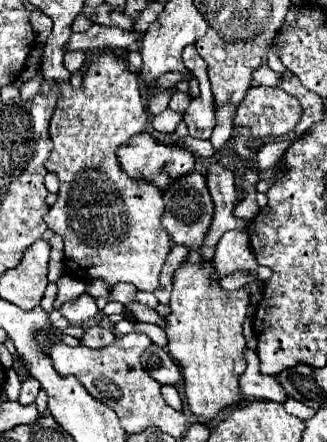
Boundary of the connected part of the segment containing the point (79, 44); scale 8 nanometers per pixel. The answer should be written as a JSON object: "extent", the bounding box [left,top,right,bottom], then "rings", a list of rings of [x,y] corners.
{"extent":[65,24,141,52],"rings":[[[93,24],[87,32],[83,34],[73,34],[69,38],[69,44],[65,50],[83,50],[83,52],[93,52],[99,48],[123,48],[127,50],[131,44],[141,40],[141,32],[135,30],[121,30],[115,26],[103,26],[103,24]]]}

